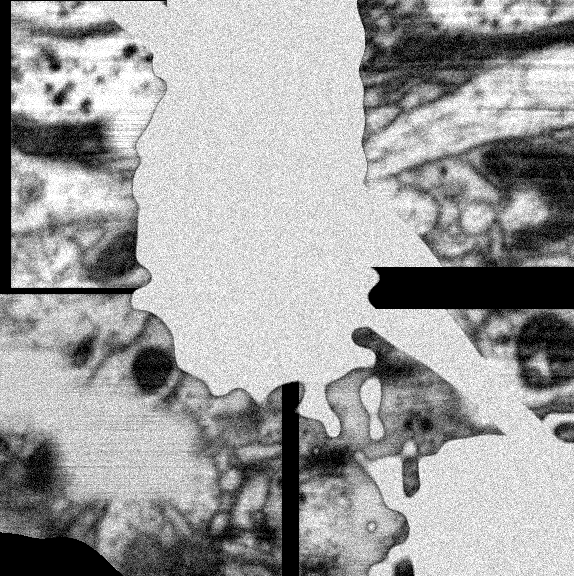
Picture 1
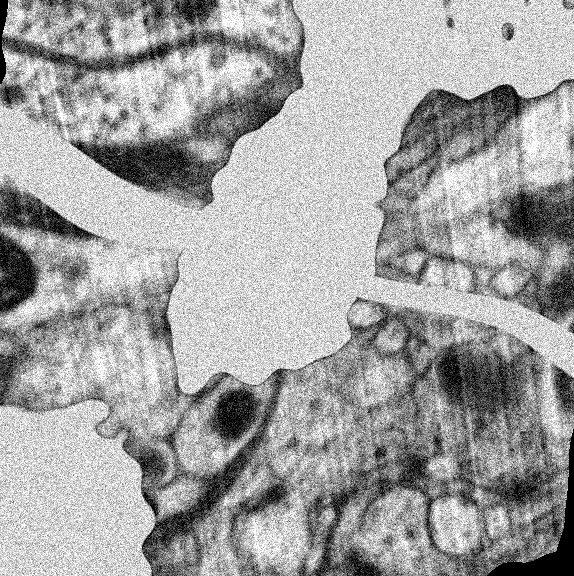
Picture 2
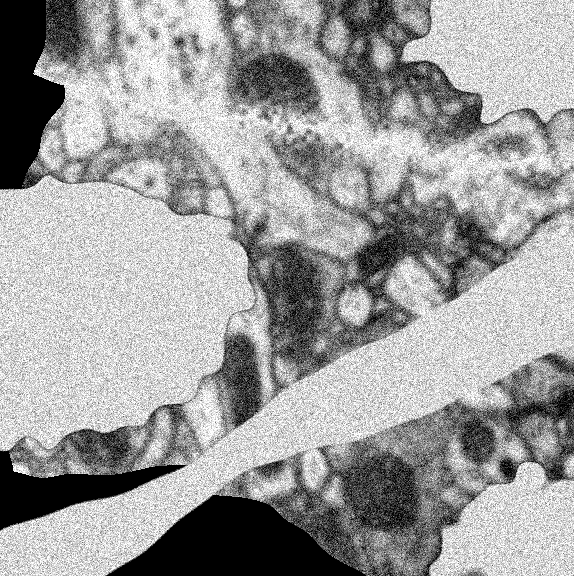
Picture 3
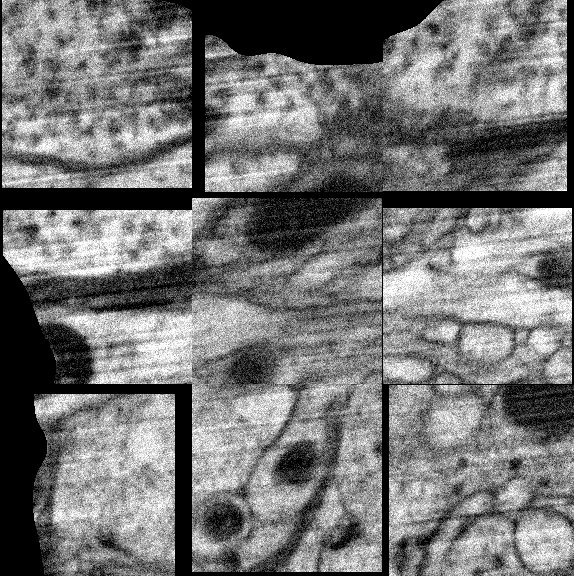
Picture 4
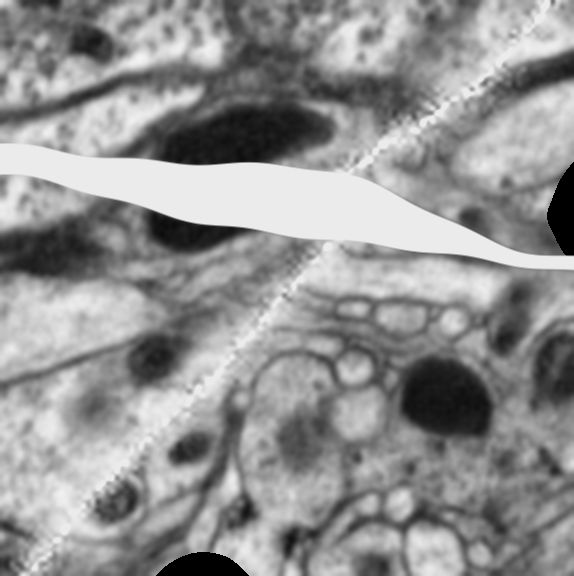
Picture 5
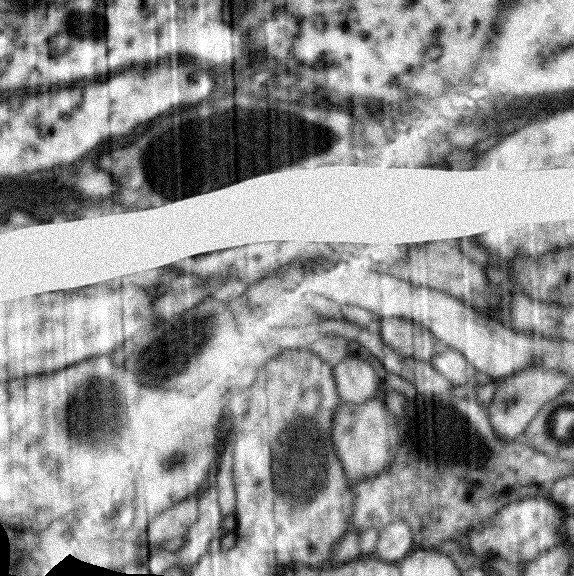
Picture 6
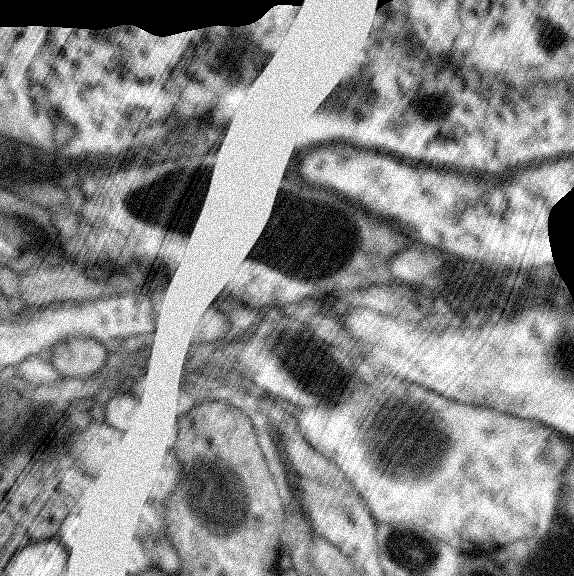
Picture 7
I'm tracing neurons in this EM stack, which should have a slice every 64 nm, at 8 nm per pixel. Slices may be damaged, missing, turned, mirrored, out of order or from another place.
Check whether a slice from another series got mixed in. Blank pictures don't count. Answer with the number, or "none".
3

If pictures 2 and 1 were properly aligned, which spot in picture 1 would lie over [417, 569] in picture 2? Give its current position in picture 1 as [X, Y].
[336, 553]

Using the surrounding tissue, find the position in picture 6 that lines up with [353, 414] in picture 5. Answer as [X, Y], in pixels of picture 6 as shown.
[351, 435]

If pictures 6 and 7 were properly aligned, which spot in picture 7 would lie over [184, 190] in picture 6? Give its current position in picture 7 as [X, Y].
[311, 267]

